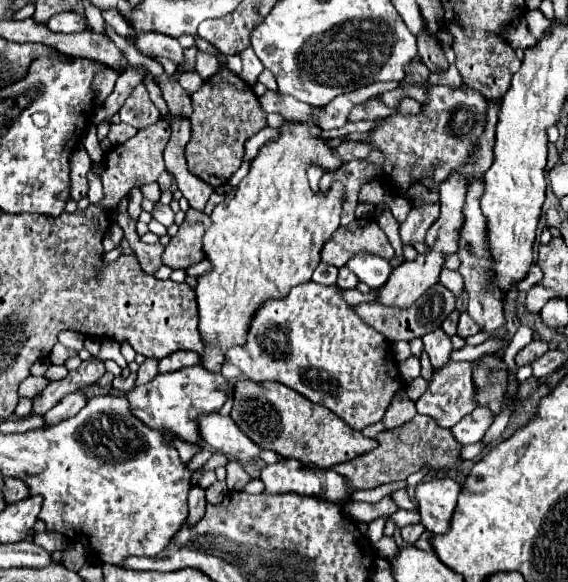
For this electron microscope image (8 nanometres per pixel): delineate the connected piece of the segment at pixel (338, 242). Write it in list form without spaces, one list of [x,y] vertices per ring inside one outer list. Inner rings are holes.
[[[363,218],[351,222],[349,226],[339,226],[331,240],[323,244],[321,262],[341,268],[351,256],[359,252],[379,254],[385,260],[391,260],[395,256],[387,234],[375,218]]]

